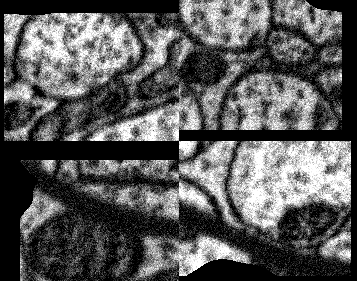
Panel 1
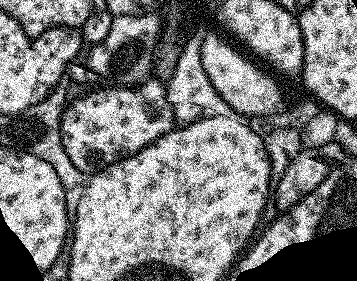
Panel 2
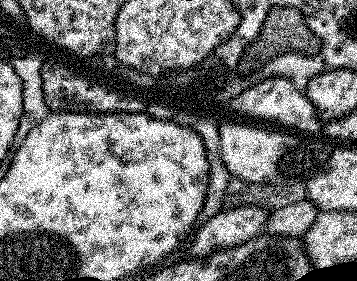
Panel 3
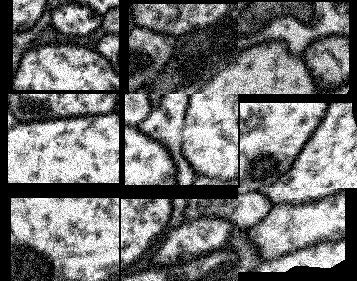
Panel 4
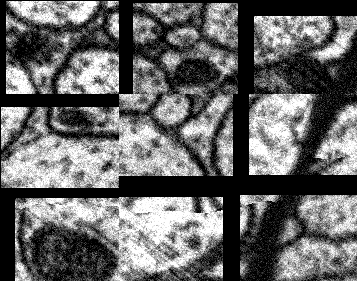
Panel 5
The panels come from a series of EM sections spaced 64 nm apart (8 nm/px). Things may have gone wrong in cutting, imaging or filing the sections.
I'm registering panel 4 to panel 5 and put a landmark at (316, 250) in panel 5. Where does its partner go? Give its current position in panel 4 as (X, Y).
(284, 227)

